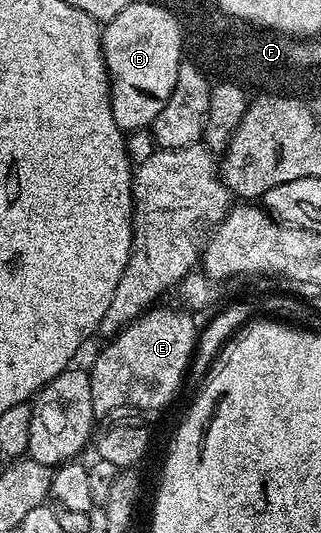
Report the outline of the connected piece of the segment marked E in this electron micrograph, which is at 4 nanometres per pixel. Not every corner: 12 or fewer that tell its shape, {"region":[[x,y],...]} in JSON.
{"region":[[158,307],[90,366],[92,409],[164,408],[199,339],[191,312]]}

